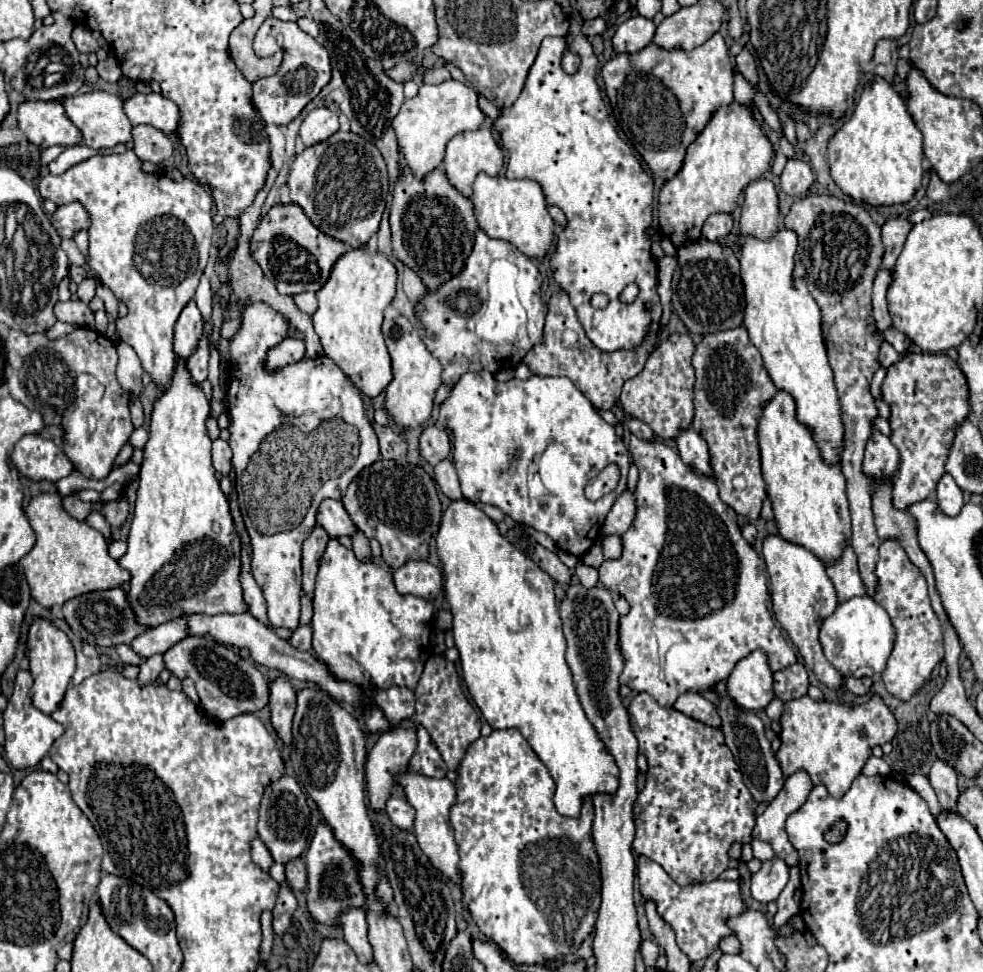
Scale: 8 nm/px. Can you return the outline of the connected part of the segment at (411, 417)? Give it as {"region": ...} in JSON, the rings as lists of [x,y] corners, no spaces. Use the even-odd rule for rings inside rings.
{"region":[[[397,316],[395,320],[385,320],[383,336],[393,362],[393,382],[385,390],[385,408],[393,418],[393,422],[397,422],[401,428],[417,428],[423,422],[427,422],[427,418],[431,416],[433,398],[437,388],[441,386],[441,364],[427,350],[415,326],[405,316]]]}

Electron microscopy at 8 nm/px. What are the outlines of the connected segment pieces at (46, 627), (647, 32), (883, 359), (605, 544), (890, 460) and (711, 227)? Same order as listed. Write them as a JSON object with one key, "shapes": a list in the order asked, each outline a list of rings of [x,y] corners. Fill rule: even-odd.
{"shapes":[[[[37,620],[29,630],[27,652],[29,652],[29,660],[31,660],[29,670],[31,670],[31,676],[35,680],[35,684],[29,690],[33,706],[39,708],[45,714],[53,714],[61,706],[61,702],[65,698],[65,692],[69,688],[71,676],[75,672],[73,646],[71,646],[69,638],[61,630],[57,630],[53,624],[49,624],[47,620]]],[[[633,16],[617,28],[613,36],[613,48],[615,52],[629,52],[629,54],[637,52],[653,40],[655,30],[657,26],[653,20],[643,16]]],[[[881,342],[881,350],[879,350],[879,364],[883,366],[883,368],[889,368],[889,366],[893,366],[893,364],[897,364],[897,360],[899,360],[901,356],[895,352],[895,348],[889,344],[889,342]]],[[[601,536],[597,544],[601,546],[605,560],[617,560],[617,556],[621,556],[621,536]]],[[[873,432],[865,448],[865,460],[863,460],[865,474],[869,478],[879,478],[879,476],[891,478],[897,472],[897,468],[899,468],[897,448],[887,436],[883,436],[881,432]]],[[[713,214],[707,218],[707,222],[703,224],[703,236],[711,242],[715,242],[721,236],[727,236],[733,228],[733,214]]]]}

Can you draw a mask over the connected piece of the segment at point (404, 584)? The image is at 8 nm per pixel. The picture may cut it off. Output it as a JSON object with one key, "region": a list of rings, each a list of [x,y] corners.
{"region":[[[409,560],[401,568],[393,570],[393,582],[399,594],[435,600],[443,588],[443,572],[429,560]]]}

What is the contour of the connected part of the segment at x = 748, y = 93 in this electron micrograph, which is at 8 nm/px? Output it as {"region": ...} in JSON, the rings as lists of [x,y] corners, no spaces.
{"region":[[[733,70],[733,78],[735,78],[735,100],[741,102],[741,104],[751,102],[753,100],[753,90],[751,90],[749,82],[737,70]]]}

